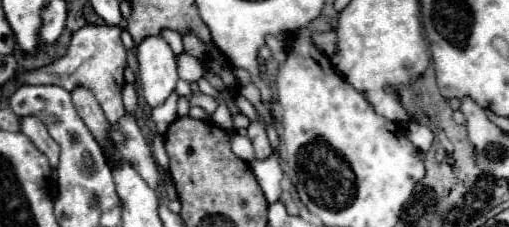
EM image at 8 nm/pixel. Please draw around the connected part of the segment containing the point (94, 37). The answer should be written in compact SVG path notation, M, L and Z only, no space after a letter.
M87 24L73 34L71 44L61 58L57 58L55 62L43 68L21 72L17 80L21 84L57 84L69 92L75 90L75 86L87 86L95 94L97 102L101 104L107 120L115 124L125 114L125 108L121 102L121 90L125 86L125 78L123 78L125 66L127 66L127 54L121 44L121 28L107 26L107 24L103 26Z

